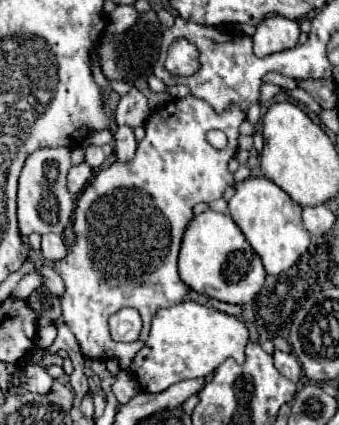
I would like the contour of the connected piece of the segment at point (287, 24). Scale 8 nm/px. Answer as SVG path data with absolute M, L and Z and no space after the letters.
M270 16L256 26L254 52L256 56L268 56L272 52L282 52L294 48L300 38L300 26L296 20L284 16Z

